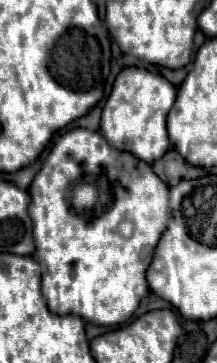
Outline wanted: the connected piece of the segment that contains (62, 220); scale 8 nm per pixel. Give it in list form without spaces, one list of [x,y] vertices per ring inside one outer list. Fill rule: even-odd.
[[[73,128],[53,144],[51,152],[41,164],[41,170],[35,174],[29,186],[29,194],[31,194],[29,216],[33,220],[33,238],[35,238],[36,248],[34,258],[41,266],[43,296],[47,300],[49,310],[55,314],[75,314],[99,326],[115,326],[127,322],[139,308],[141,298],[149,292],[145,272],[153,260],[155,246],[163,230],[167,228],[171,216],[169,186],[153,172],[149,164],[137,160],[129,152],[121,152],[111,144],[107,144],[101,132],[93,132],[87,128]],[[85,174],[107,176],[113,190],[113,206],[95,218],[85,218],[77,214],[67,200],[69,186],[75,180],[79,180],[79,176]],[[121,220],[133,222],[133,234],[129,238],[123,238],[117,232]]]

